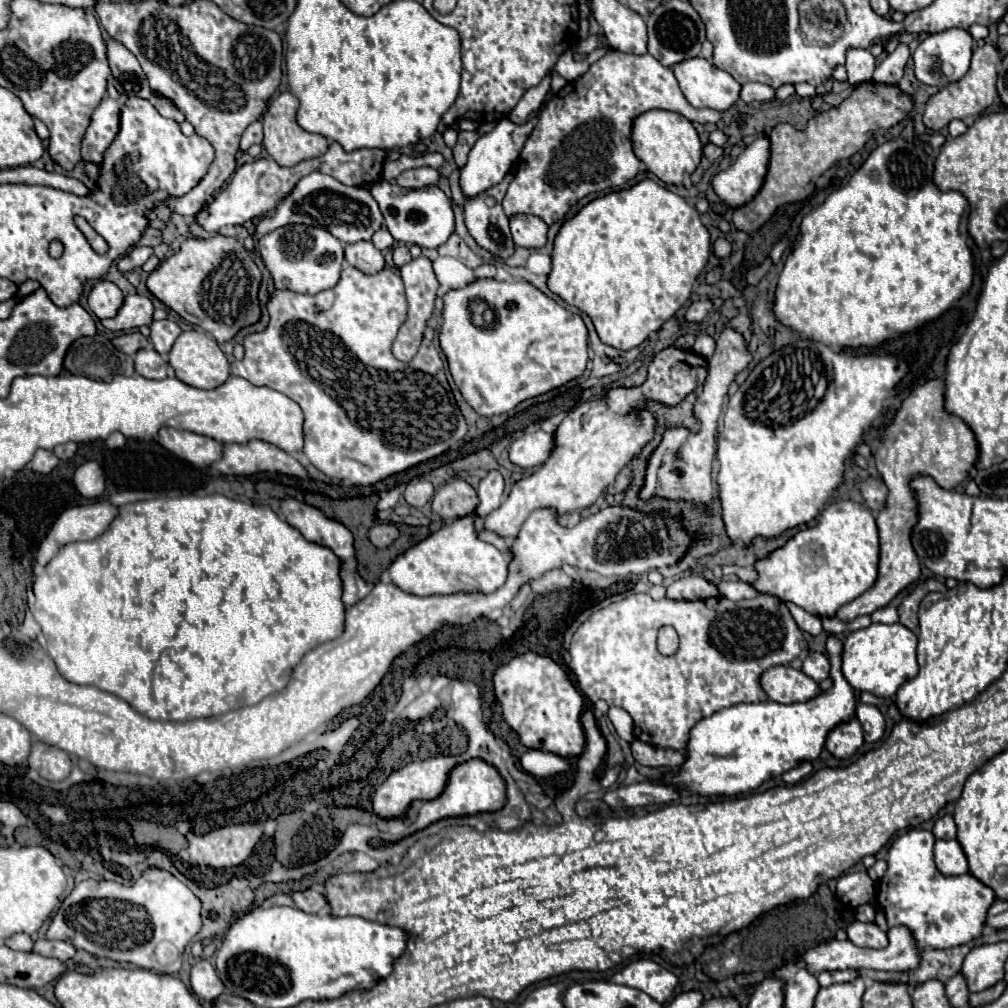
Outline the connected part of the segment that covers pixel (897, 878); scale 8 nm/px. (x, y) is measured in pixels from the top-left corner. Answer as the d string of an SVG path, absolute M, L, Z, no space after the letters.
M912 828L898 836L888 850L888 870L878 882L876 904L886 914L888 928L908 926L920 948L952 948L978 938L986 926L986 912L994 904L994 890L970 872L946 876L934 864L934 834Z

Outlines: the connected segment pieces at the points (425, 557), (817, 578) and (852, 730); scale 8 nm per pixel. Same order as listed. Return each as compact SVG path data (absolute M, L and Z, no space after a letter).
M476 514L462 516L450 526L442 526L428 538L420 540L416 546L408 548L404 554L396 556L390 564L390 580L400 590L416 596L432 594L452 594L452 592L494 592L498 590L508 576L506 556L488 542L478 538L474 528Z
M852 500L830 502L814 526L796 532L782 548L770 552L754 564L758 578L750 584L760 592L792 602L806 612L826 618L862 592L878 574L878 528L868 508Z
M856 718L842 722L834 726L828 732L826 738L826 748L836 756L836 758L850 758L860 746L862 746L862 726Z

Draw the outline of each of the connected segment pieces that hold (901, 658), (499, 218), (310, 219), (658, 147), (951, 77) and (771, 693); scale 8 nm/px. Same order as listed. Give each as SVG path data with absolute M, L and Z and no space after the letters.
M870 624L852 632L844 640L842 672L856 690L866 690L878 698L892 698L898 688L918 674L916 634L902 624Z
M514 169L505 176L504 180L474 198L466 198L464 204L464 220L472 238L492 252L498 258L512 256L516 244L510 236L508 216L502 210L502 200L508 184L514 177Z
M312 172L304 176L302 180L298 180L290 196L284 196L276 204L274 212L270 212L268 216L256 222L256 234L268 234L280 226L294 224L294 222L324 228L332 236L336 236L342 244L348 244L348 242L358 242L358 240L370 240L384 220L382 220L376 200L372 198L368 190L358 188L358 186L346 186L322 172Z
M648 110L634 118L632 124L632 148L640 162L666 184L682 184L690 176L702 158L702 142L692 122L676 112Z
M950 28L950 30L938 32L938 34L930 34L926 40L922 40L918 44L918 48L912 54L916 78L922 84L932 84L932 86L938 86L938 88L944 88L946 84L960 80L970 68L972 46L974 46L972 36L962 28Z
M790 666L768 668L760 676L760 686L772 702L780 704L808 702L820 694L818 682L810 680L810 676L806 676L802 670Z

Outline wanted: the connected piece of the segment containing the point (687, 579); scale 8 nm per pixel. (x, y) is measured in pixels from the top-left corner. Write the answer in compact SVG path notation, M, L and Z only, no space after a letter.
M690 575L681 577L669 585L666 596L674 600L700 600L700 598L718 596L718 590L712 582L704 580L703 576Z

